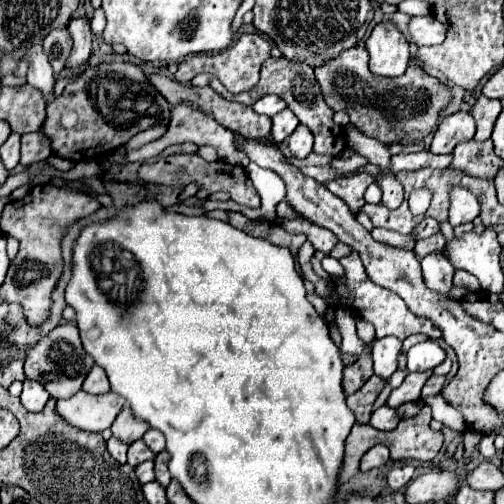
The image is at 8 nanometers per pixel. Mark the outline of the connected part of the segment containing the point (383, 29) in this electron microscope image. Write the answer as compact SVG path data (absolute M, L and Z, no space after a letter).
M378 23L366 39L370 71L382 77L398 77L406 71L410 45L394 23Z

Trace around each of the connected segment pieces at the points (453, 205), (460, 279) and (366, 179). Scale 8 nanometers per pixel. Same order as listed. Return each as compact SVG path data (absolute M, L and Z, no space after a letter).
M452 187L450 189L450 213L448 213L448 223L452 227L468 223L476 219L480 213L480 203L474 197L472 191L466 187Z
M456 271L456 275L454 275L454 285L458 285L458 287L470 287L472 291L480 289L480 283L476 281L476 277L472 277L470 273L460 273L460 271Z
M358 173L356 177L350 177L350 179L330 181L326 183L326 189L336 197L340 197L348 205L350 213L356 215L364 207L364 191L372 181L374 181L374 175Z

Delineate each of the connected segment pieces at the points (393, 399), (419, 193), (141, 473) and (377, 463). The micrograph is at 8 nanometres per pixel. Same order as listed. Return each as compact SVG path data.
M408 373L408 377L404 379L404 383L398 387L398 389L392 389L386 405L396 409L404 403L410 403L410 401L416 401L420 399L420 389L424 385L424 381L430 377L432 373Z
M427 188L415 189L410 195L408 204L409 209L414 215L424 214L429 207L432 197L431 190Z
M144 461L140 467L136 467L136 475L142 485L154 481L154 461Z
M374 445L372 449L368 449L360 461L360 471L370 471L374 467L382 467L386 461L390 459L388 455L388 447L386 445Z

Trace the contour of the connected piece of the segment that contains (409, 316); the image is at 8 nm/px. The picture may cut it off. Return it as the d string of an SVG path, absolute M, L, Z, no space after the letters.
M352 251L348 257L340 259L344 271L346 271L346 279L348 279L348 287L354 291L356 295L356 301L354 301L354 309L358 311L360 317L364 317L366 321L370 321L374 327L376 327L376 337L382 339L386 335L394 335L398 337L400 341L404 341L408 335L412 333L424 333L428 335L430 339L440 339L442 337L442 331L428 319L424 317L416 317L408 307L406 303L396 295L392 293L390 289L384 289L384 287L378 287L376 283L372 283L364 271L364 265L360 261L360 255L356 251Z

